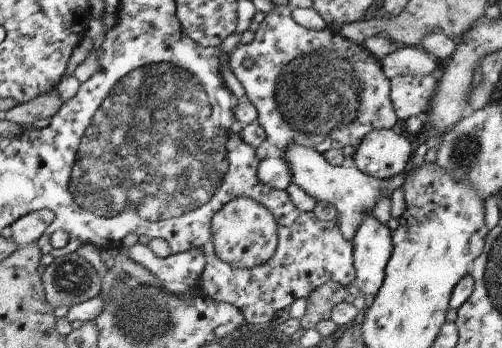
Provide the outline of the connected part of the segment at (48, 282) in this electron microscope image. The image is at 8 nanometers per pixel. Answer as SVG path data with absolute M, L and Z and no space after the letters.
M76 252L54 257L51 263L44 267L41 278L45 299L53 309L61 305L70 308L100 293L100 275L85 256L82 257Z

